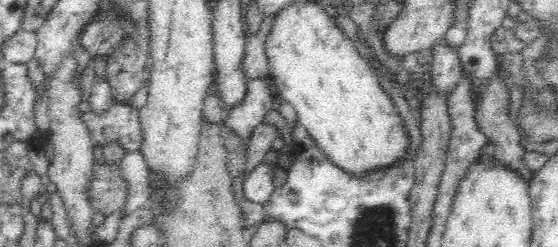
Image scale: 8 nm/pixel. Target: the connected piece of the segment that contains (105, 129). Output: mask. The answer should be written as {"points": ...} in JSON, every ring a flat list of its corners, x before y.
{"points":[[113,100,101,112,91,109,80,116,90,130,90,138,97,151,100,152,102,145,108,140,120,140,126,151,141,147,139,110,129,103]]}

